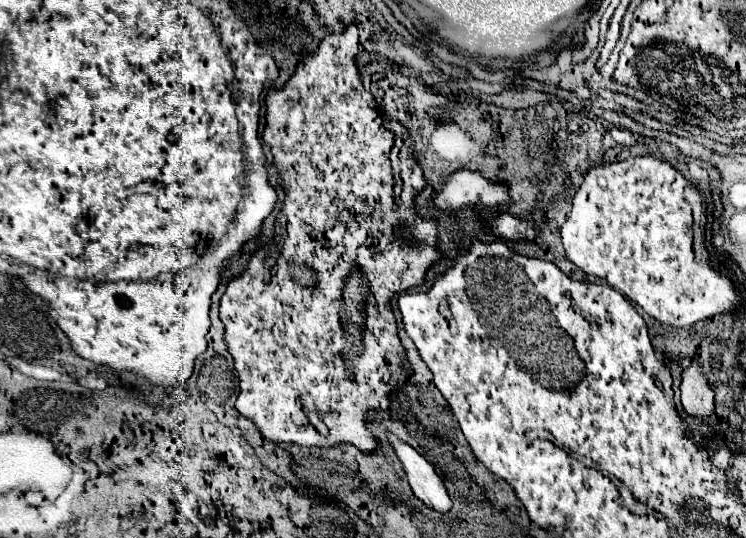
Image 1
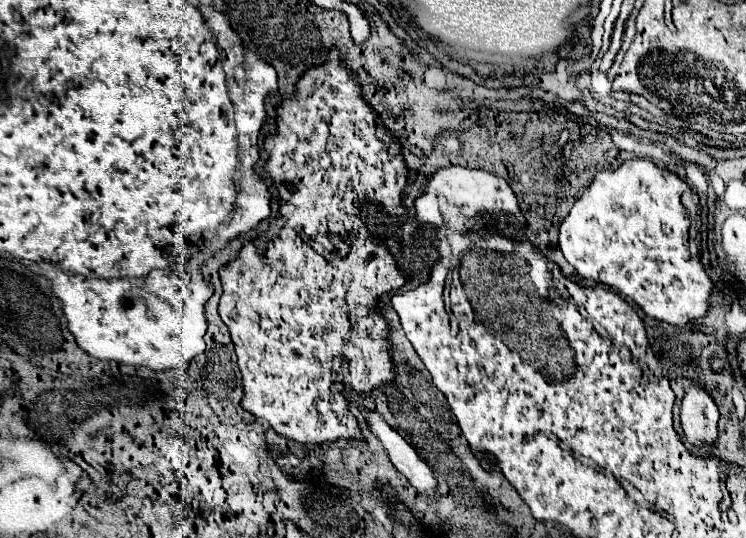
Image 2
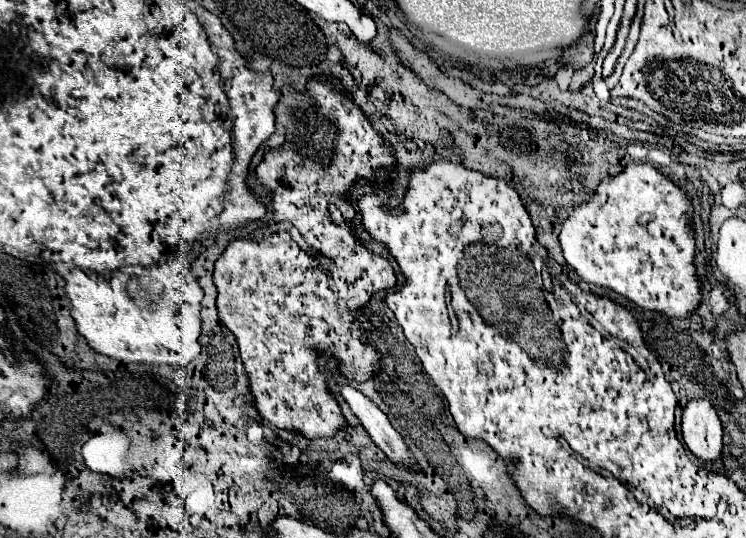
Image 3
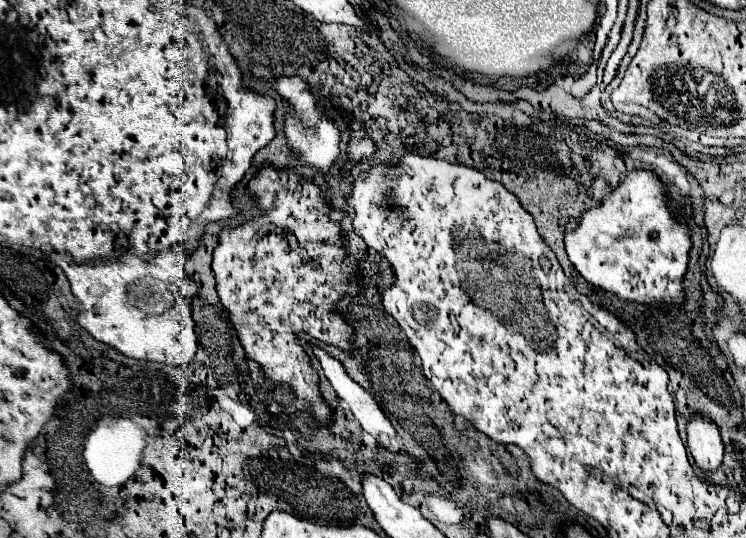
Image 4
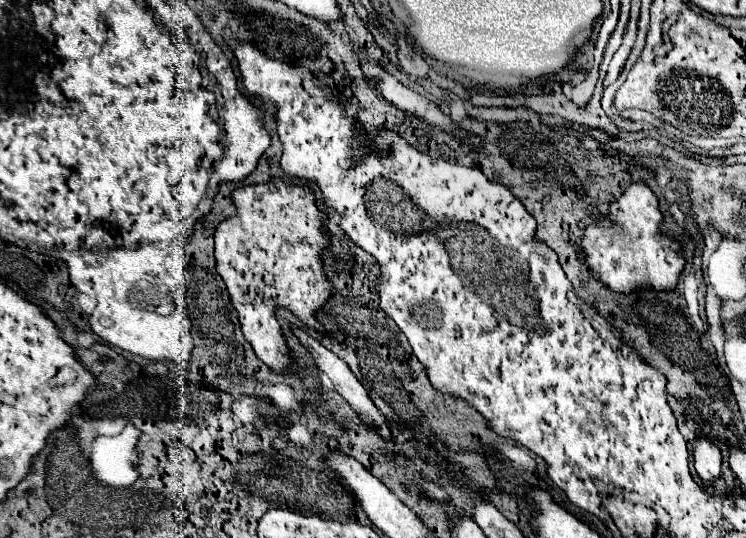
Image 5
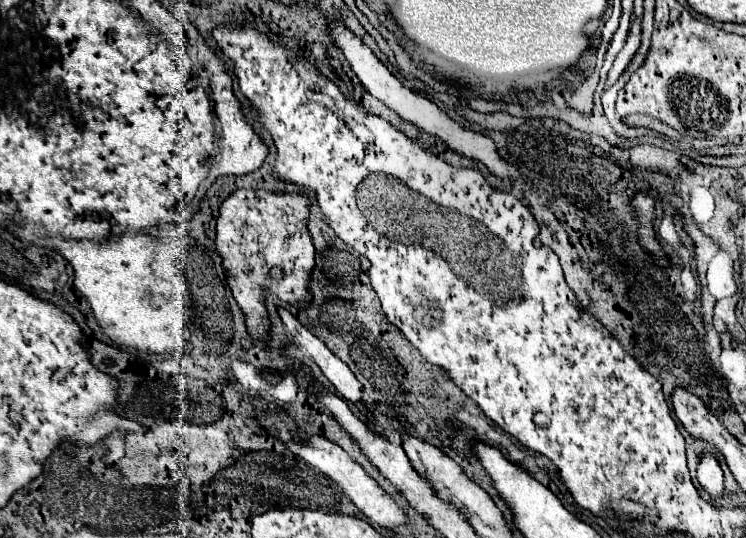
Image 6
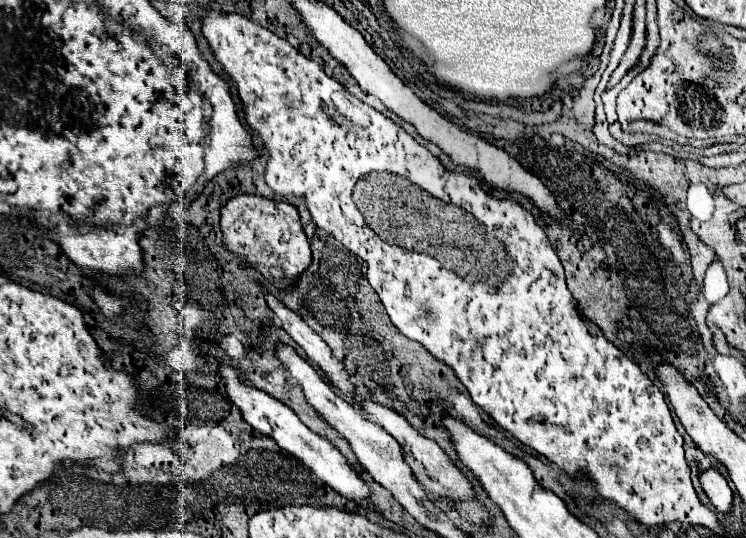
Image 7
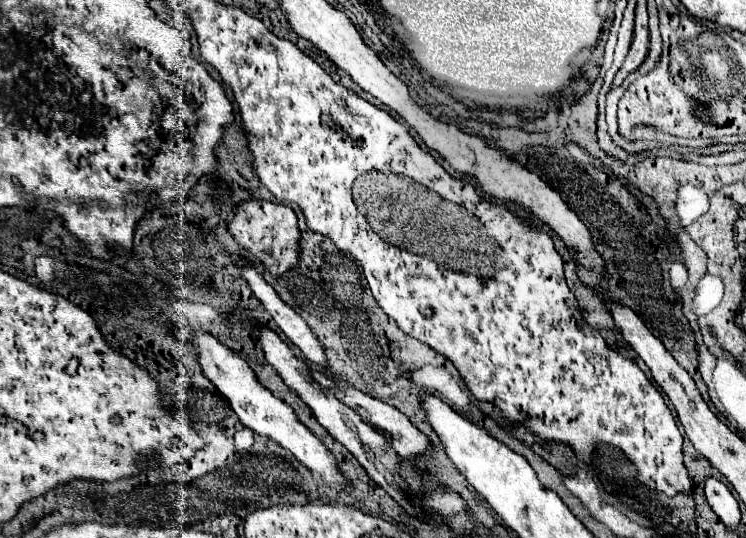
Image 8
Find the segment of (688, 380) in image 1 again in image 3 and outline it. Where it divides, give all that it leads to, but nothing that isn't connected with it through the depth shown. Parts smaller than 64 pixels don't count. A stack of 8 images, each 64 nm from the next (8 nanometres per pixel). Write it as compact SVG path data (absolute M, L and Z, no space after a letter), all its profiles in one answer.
M688 400L682 412L682 436L688 450L702 462L714 462L722 454L722 422L708 400Z

